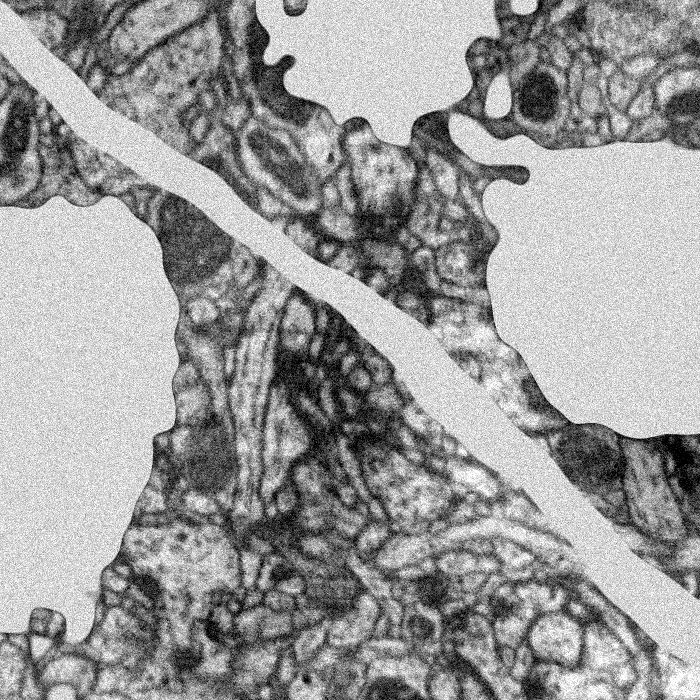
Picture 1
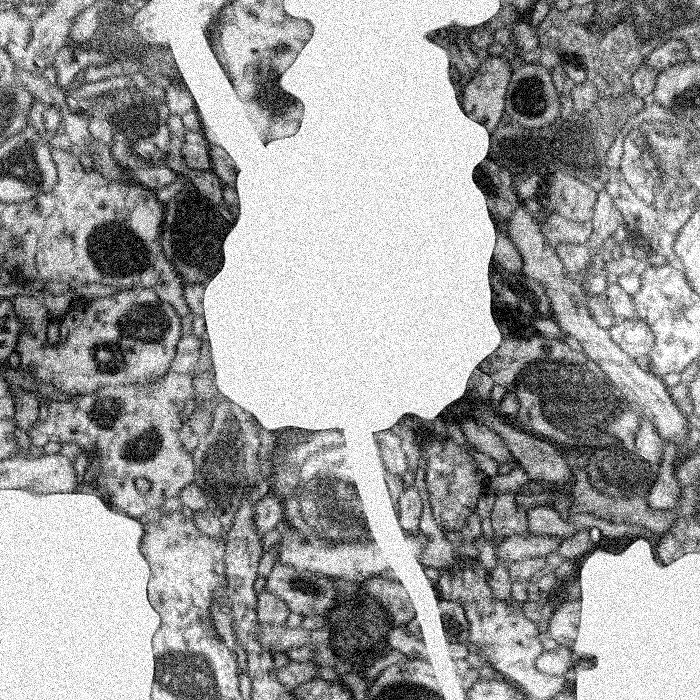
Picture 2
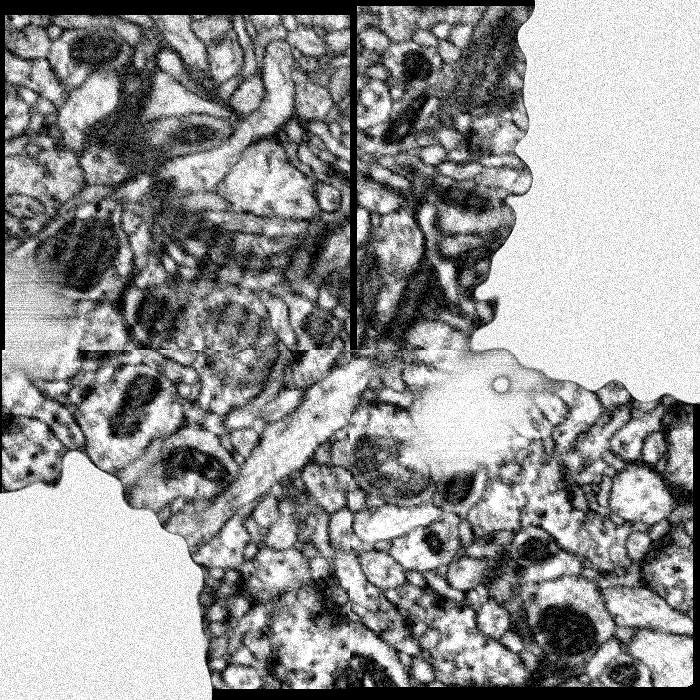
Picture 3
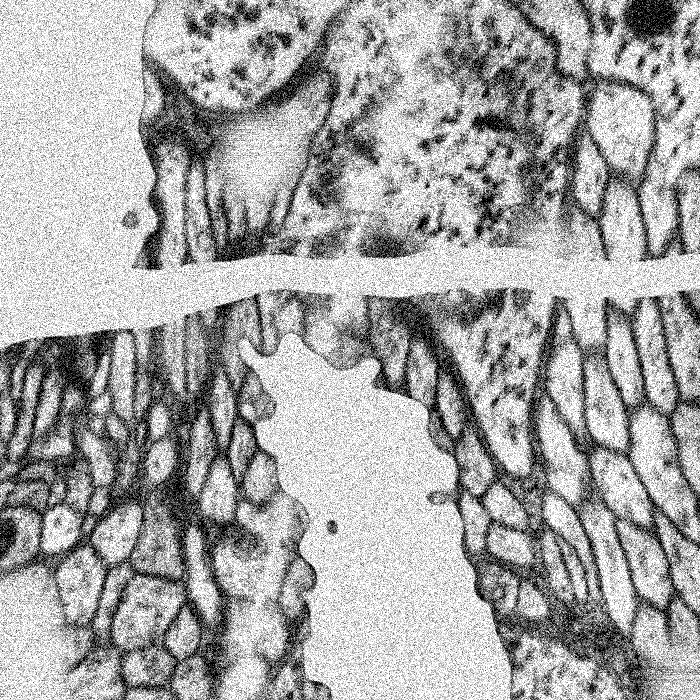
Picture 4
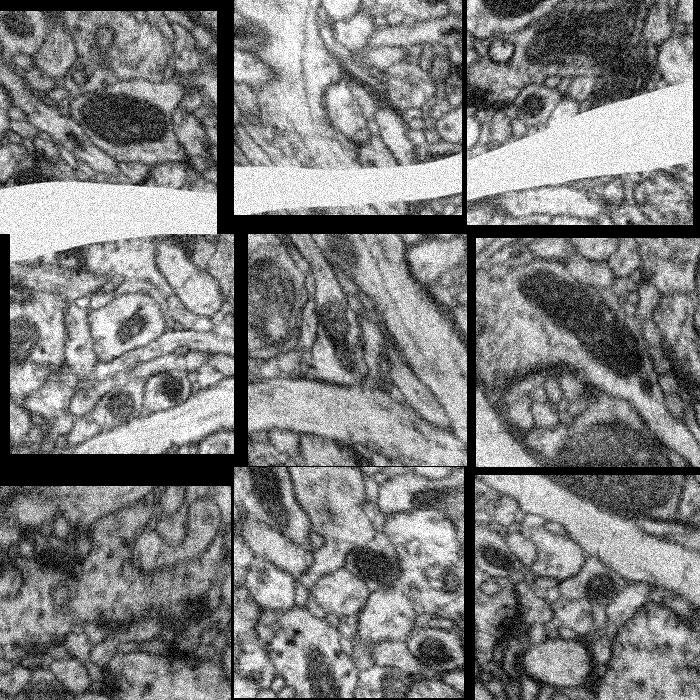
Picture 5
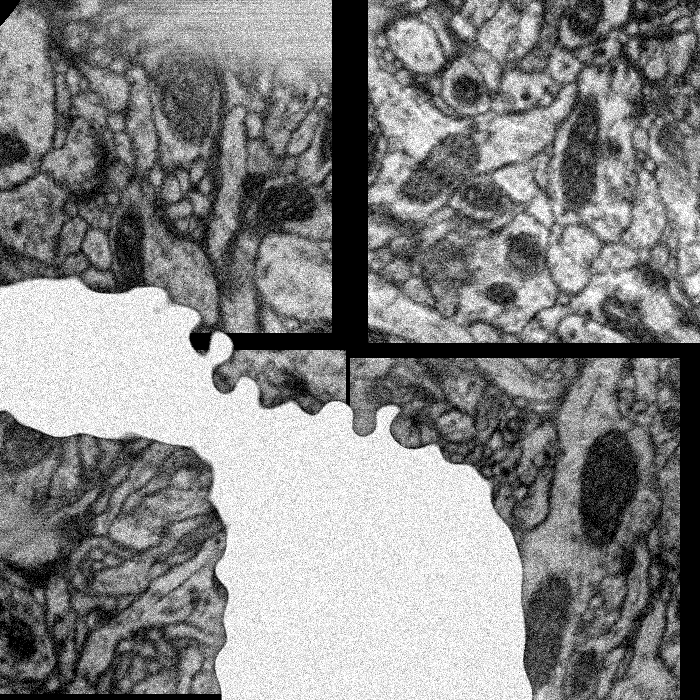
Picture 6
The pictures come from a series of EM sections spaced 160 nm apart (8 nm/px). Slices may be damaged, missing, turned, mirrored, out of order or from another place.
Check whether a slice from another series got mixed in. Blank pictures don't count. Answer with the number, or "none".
4

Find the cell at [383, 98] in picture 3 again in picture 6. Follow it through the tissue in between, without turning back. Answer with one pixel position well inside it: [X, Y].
[456, 425]

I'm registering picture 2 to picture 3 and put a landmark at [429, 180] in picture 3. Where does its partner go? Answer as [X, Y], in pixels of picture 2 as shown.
[503, 205]

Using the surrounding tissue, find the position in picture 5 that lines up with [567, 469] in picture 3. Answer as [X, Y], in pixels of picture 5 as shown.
[510, 607]

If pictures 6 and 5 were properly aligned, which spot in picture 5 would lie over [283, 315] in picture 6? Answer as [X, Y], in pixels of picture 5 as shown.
[398, 388]

